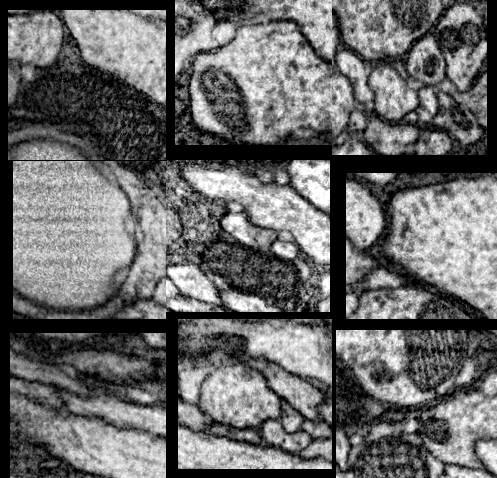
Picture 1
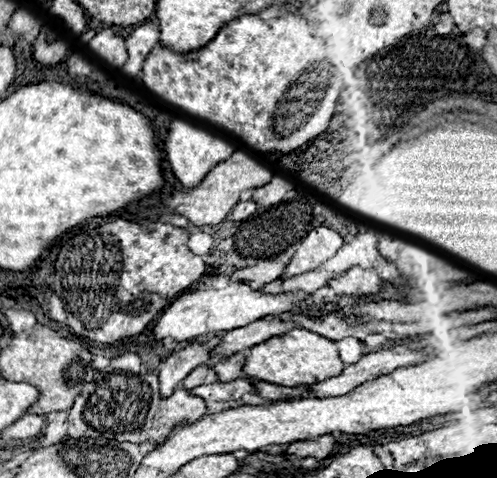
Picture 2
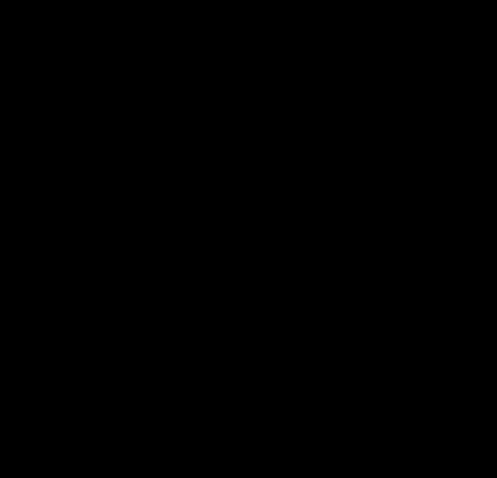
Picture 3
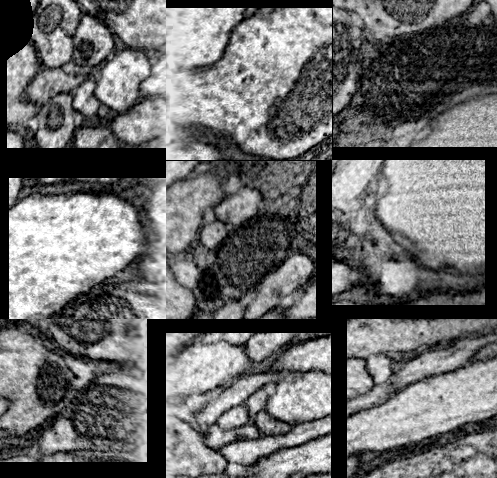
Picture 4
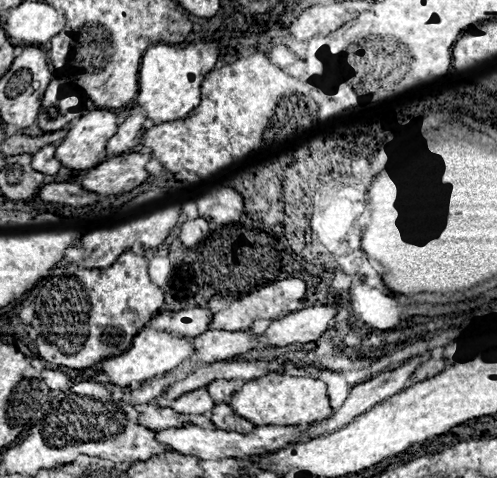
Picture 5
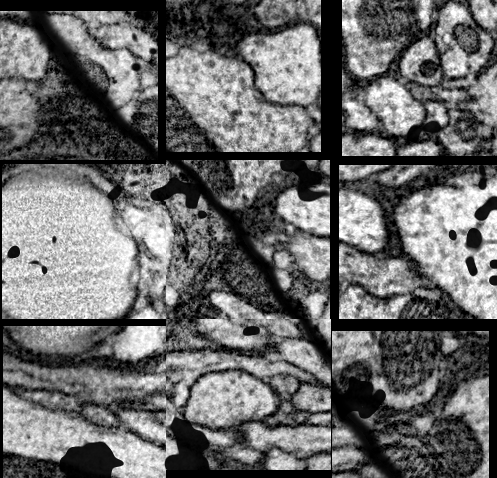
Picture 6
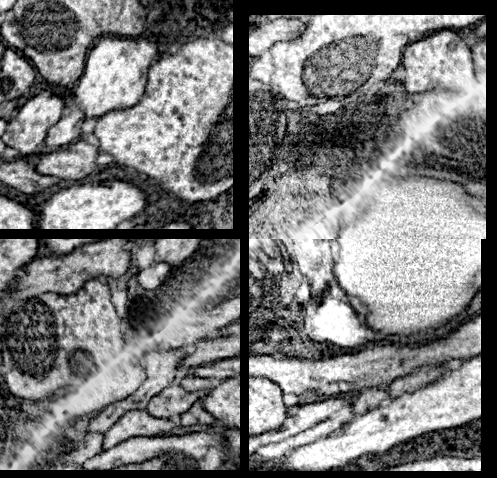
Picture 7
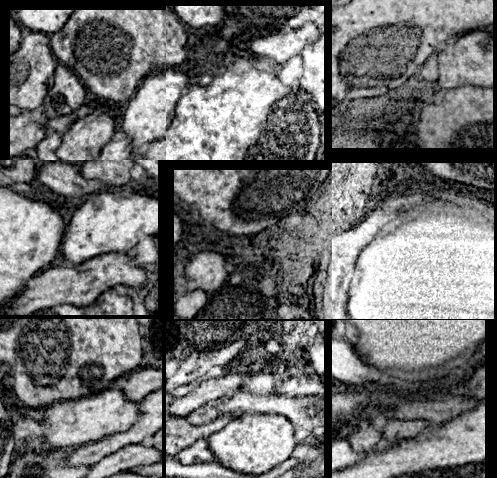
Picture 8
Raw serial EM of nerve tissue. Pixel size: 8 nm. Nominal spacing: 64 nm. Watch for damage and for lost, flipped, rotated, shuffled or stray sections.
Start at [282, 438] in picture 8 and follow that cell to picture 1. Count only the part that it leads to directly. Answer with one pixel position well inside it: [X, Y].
[238, 396]

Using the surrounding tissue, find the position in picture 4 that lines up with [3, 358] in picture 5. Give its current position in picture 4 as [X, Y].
[15, 342]

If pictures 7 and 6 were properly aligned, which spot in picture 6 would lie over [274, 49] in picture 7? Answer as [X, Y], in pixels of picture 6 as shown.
[132, 55]

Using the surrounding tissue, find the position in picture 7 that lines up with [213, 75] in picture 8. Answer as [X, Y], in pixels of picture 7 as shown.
[175, 47]

